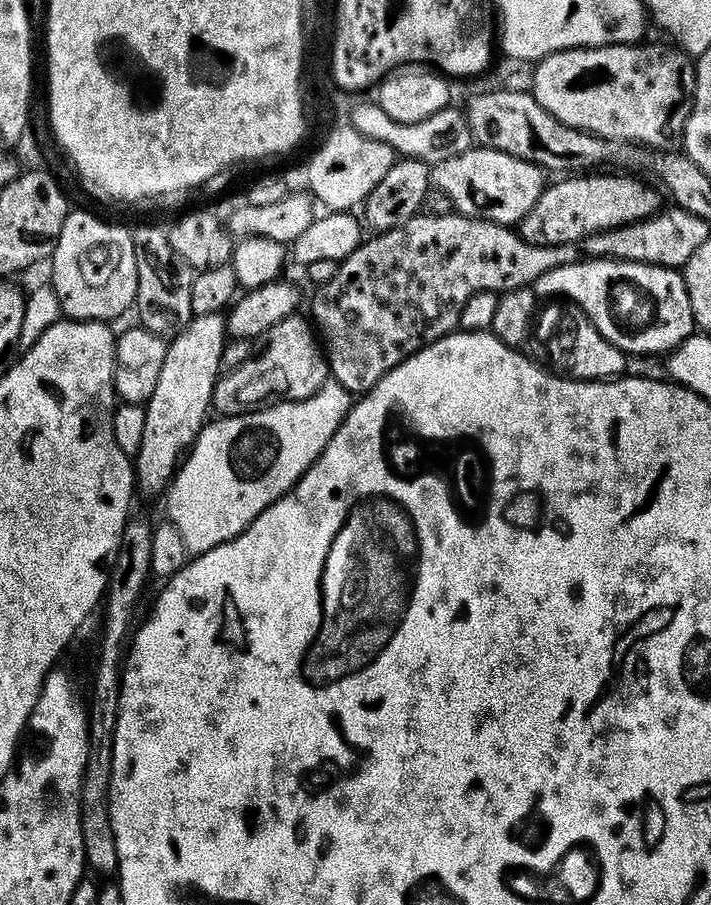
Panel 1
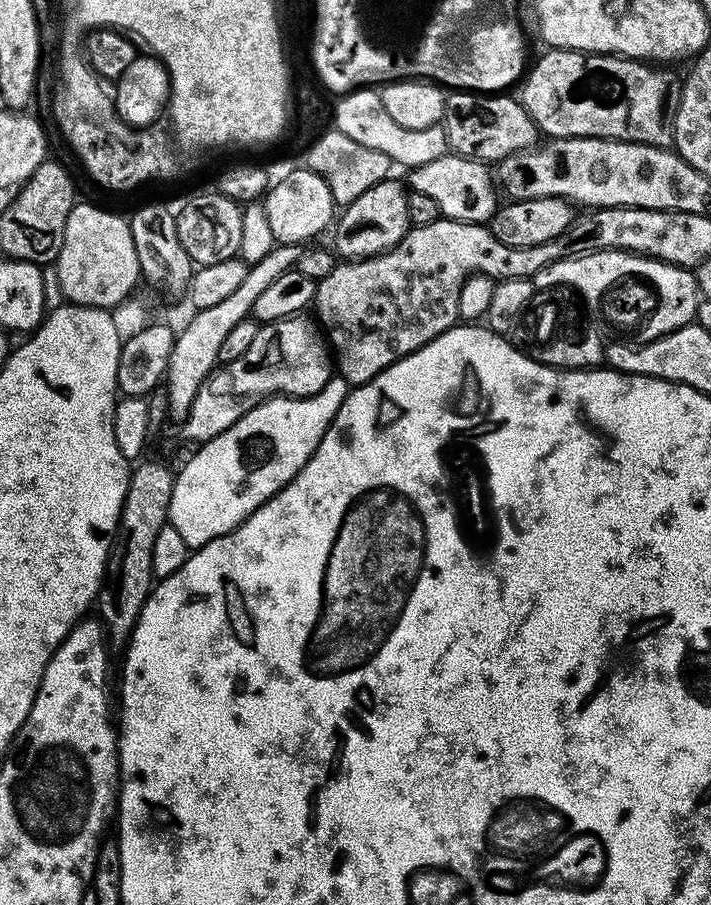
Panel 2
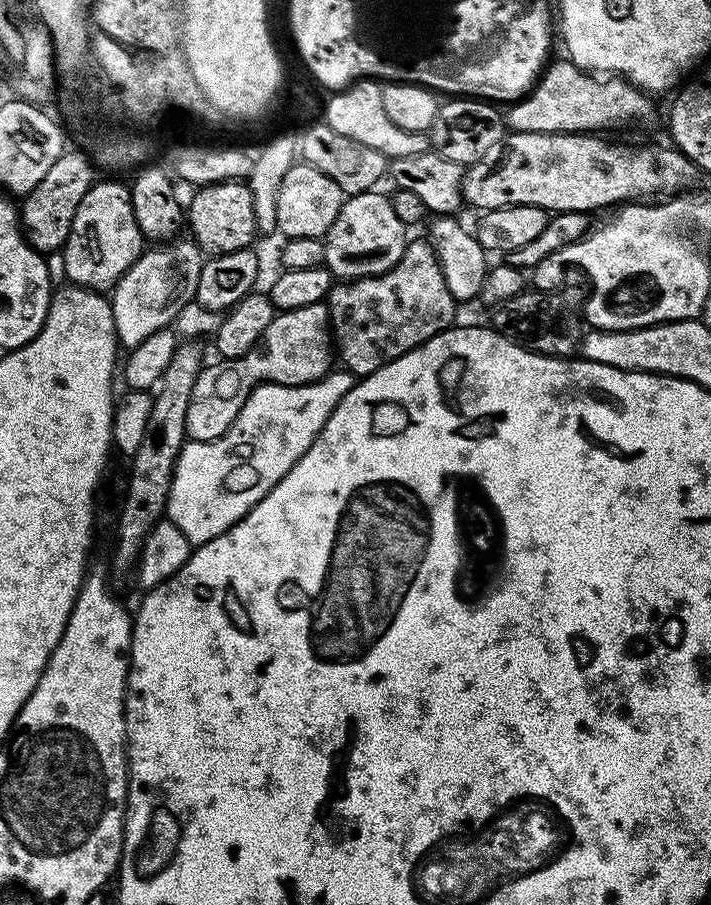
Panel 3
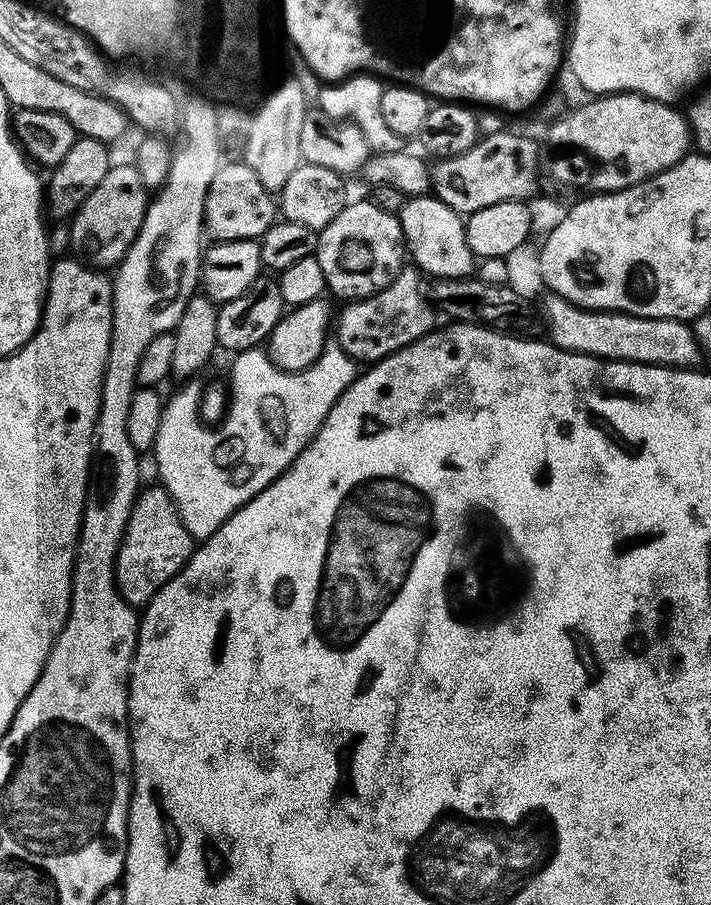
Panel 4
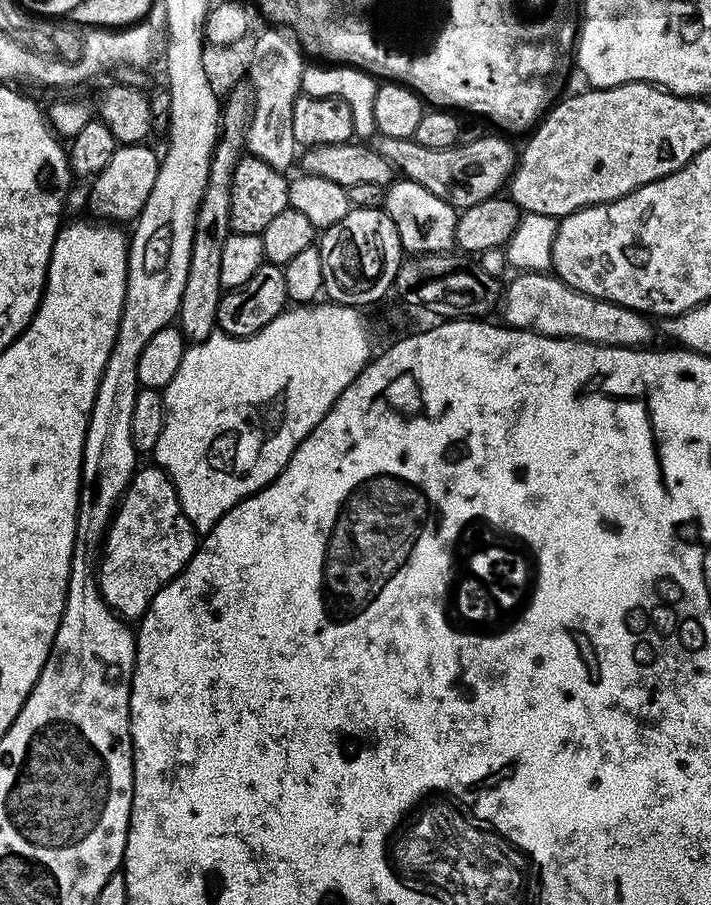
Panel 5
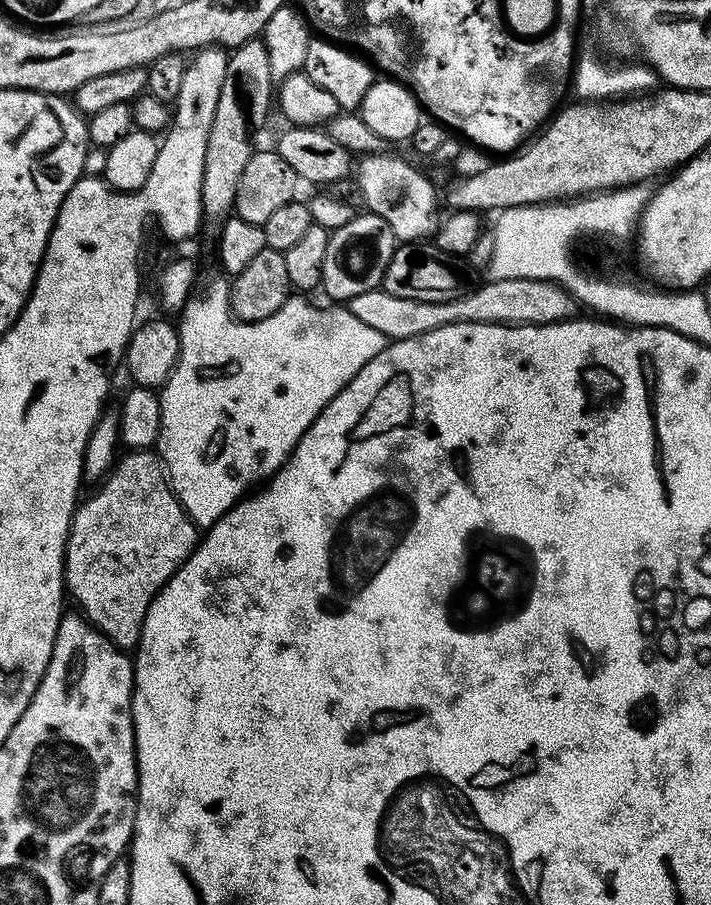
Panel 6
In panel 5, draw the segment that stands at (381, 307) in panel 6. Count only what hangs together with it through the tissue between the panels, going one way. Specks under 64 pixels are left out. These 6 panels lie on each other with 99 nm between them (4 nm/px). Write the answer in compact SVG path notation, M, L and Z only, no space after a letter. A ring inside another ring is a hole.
M521 271L519 274L516 274L516 277L513 278L509 284L506 284L506 287L502 292L502 312L504 308L504 320L503 323L509 328L520 328L524 332L537 332L543 336L553 336L554 338L562 338L563 340L581 340L582 342L590 342L591 344L601 344L602 346L618 346L619 348L647 348L653 343L652 340L656 336L656 332L652 329L653 321L649 319L645 313L635 312L632 308L627 308L621 304L615 304L609 300L603 300L602 298L594 298L590 294L585 292L579 292L574 290L566 282L562 282L559 276L555 274L549 274L547 271L542 272L526 272Z

